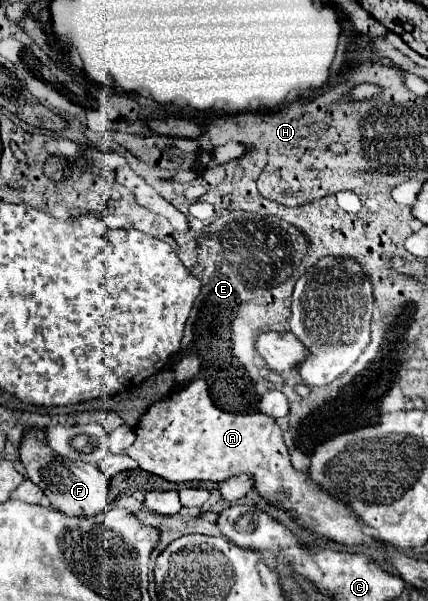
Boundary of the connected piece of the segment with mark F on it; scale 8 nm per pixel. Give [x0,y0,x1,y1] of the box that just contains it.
[20,427,108,517]

